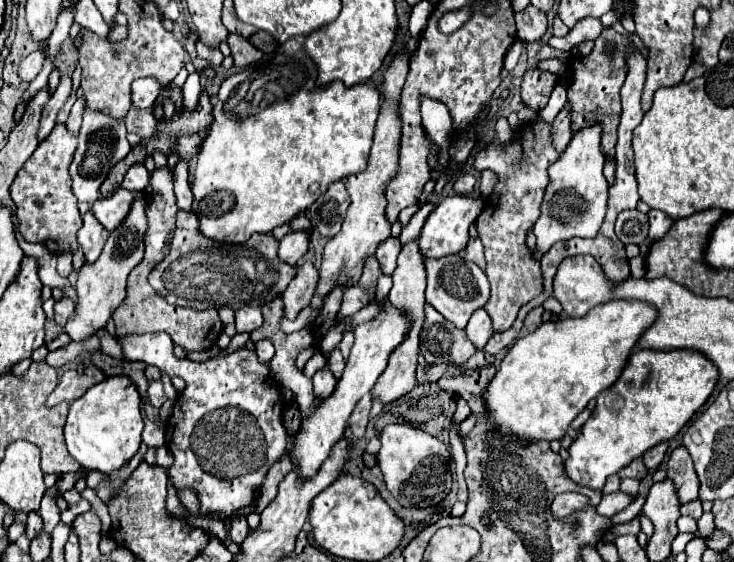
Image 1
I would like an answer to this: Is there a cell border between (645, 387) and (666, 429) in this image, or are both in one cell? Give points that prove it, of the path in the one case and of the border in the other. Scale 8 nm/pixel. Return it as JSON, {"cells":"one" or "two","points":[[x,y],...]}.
{"cells":"one","points":[[660,403]]}

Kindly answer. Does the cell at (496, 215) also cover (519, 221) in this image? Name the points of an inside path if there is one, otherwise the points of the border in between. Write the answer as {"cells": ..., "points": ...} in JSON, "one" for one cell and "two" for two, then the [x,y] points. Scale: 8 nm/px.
{"cells":"one","points":[[507,224]]}

